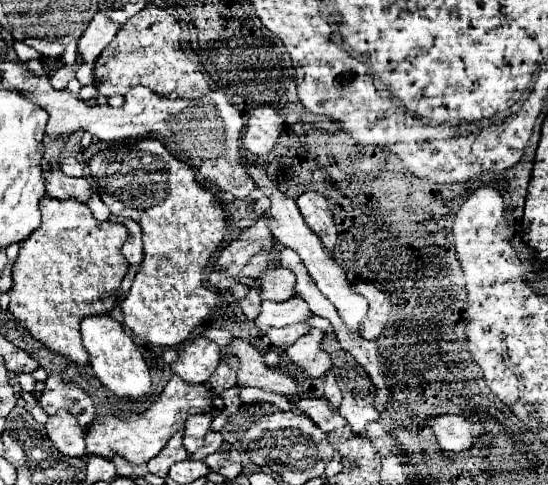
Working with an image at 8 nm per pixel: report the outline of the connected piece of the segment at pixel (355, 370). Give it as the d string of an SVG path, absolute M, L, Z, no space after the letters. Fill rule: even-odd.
M325 335L325 339L323 339L323 349L325 349L325 351L331 355L331 359L333 359L333 367L331 367L331 369L333 369L333 375L337 377L339 389L341 389L341 393L343 393L343 401L341 401L341 405L339 405L339 413L347 419L347 423L349 423L349 427L351 427L351 431L353 431L355 435L367 437L365 427L367 427L369 423L381 419L381 413L379 413L377 407L375 407L375 397L377 397L377 393L375 393L373 381L371 381L371 377L367 375L367 371L365 371L345 349L341 349L341 345L337 343L337 337L335 337L335 335Z

